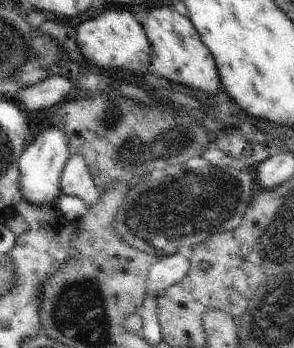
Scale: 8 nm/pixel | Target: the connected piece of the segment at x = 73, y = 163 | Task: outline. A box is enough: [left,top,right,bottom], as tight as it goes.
[60,154,101,209]

